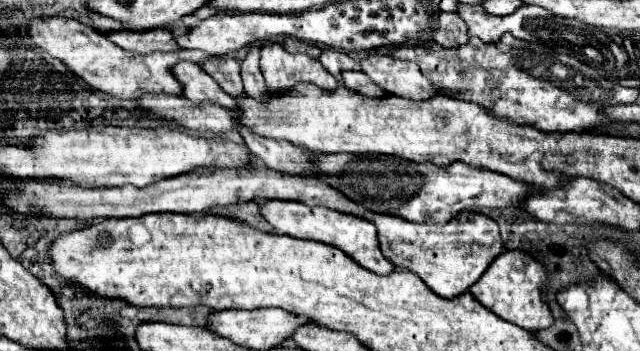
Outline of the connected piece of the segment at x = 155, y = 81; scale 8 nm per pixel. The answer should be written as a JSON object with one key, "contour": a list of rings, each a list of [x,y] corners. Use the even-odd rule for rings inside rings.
{"contour":[[[62,16],[50,18],[32,18],[28,24],[28,32],[32,42],[48,52],[52,58],[60,60],[68,70],[72,70],[78,78],[82,78],[88,86],[112,94],[116,98],[140,98],[146,92],[152,94],[182,94],[180,82],[172,76],[172,66],[182,60],[202,62],[208,56],[200,50],[176,50],[176,52],[154,52],[148,56],[134,56],[114,42],[106,40],[104,34],[92,30],[90,26]]]}

